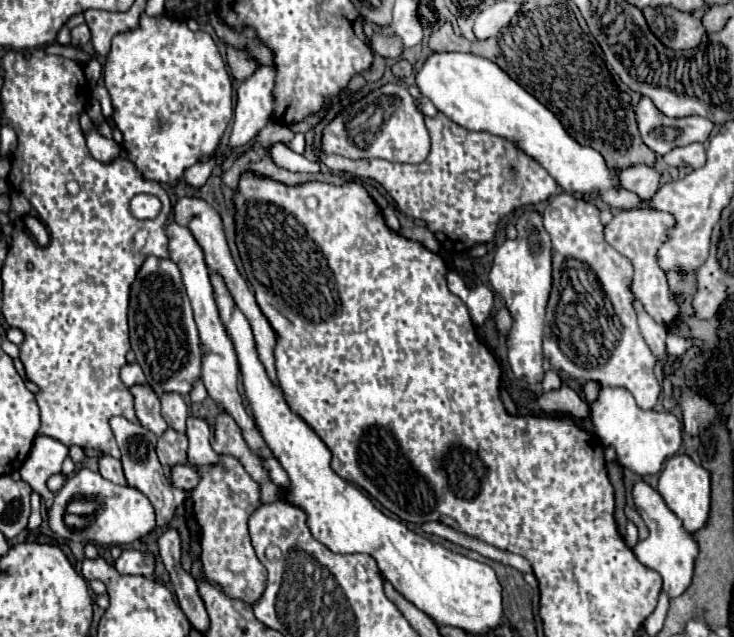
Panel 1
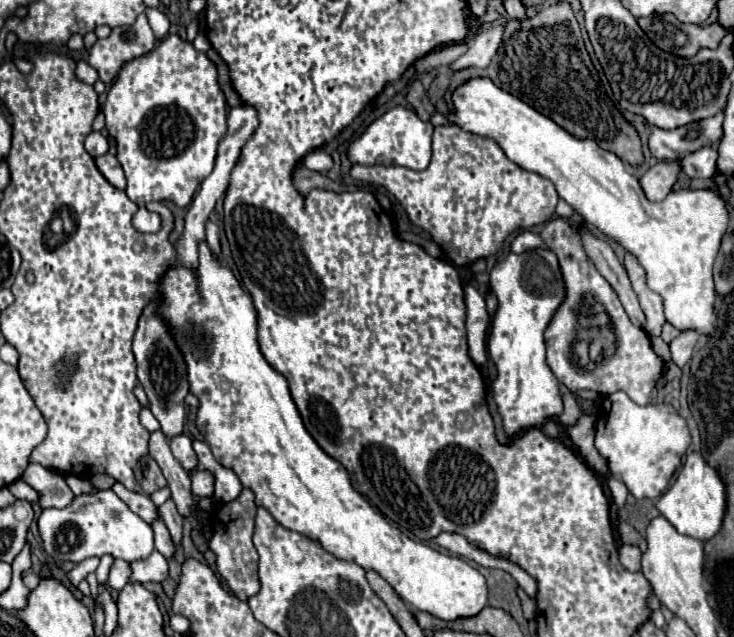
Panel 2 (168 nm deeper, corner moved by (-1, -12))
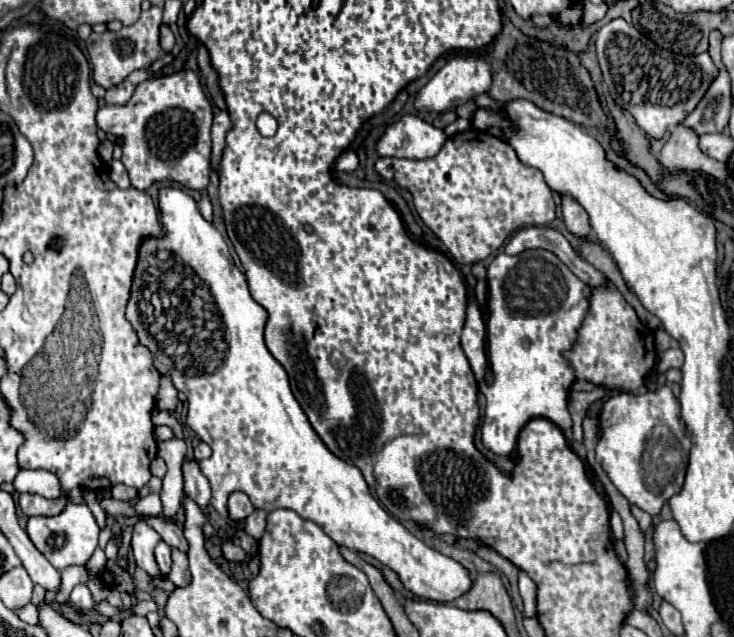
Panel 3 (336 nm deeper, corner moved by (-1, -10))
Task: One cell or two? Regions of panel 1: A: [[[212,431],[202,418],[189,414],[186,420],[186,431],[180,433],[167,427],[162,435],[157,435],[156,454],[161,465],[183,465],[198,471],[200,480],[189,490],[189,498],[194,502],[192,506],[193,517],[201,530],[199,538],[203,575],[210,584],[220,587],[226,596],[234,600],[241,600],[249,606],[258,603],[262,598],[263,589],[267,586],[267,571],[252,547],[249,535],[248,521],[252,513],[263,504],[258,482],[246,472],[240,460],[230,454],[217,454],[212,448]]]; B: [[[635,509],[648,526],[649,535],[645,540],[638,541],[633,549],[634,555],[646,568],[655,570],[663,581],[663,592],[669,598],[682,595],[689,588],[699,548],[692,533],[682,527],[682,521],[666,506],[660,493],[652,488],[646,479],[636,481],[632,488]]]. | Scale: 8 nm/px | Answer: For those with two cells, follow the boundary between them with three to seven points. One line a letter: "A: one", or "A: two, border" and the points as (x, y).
A: two, border (185, 433), (184, 435), (188, 442), (186, 457), (192, 463), (216, 463), (218, 455)
B: one

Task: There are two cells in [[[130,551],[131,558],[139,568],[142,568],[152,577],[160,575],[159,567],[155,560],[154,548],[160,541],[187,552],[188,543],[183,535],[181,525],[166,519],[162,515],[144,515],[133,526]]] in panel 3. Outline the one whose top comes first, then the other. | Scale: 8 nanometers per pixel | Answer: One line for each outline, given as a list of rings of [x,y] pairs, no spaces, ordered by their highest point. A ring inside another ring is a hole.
[[[144,515],[143,519],[147,522],[148,526],[151,526],[153,530],[158,532],[162,541],[169,544],[170,547],[178,548],[183,552],[187,552],[188,543],[183,535],[181,525],[175,524],[173,521],[166,519],[162,515]]]
[[[141,518],[134,524],[132,536],[130,551],[136,566],[142,568],[152,577],[159,576],[160,570],[154,555],[154,548],[162,541],[158,532]]]

